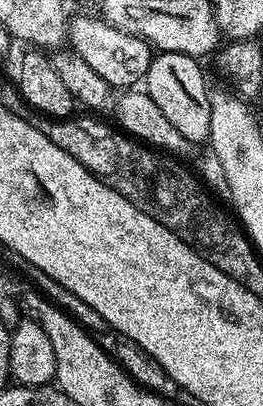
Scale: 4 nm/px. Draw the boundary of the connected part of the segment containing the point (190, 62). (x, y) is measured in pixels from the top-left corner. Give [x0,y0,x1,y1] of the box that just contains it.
[144,51,212,144]

